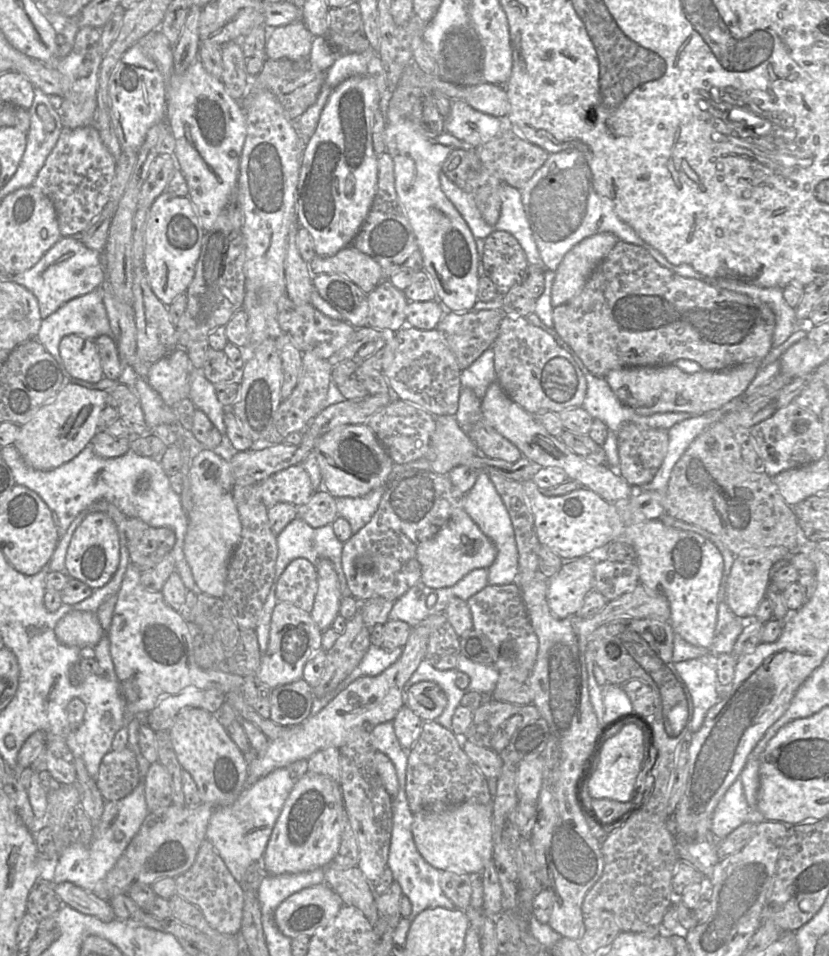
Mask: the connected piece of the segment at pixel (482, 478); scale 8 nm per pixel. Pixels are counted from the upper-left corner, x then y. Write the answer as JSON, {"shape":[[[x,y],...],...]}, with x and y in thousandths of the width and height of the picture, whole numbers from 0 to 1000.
{"shape":[[[578,492],[572,508],[561,517],[559,532],[600,574],[598,584],[587,595],[589,611],[624,611],[625,578],[619,550],[614,537],[585,492]]]}

